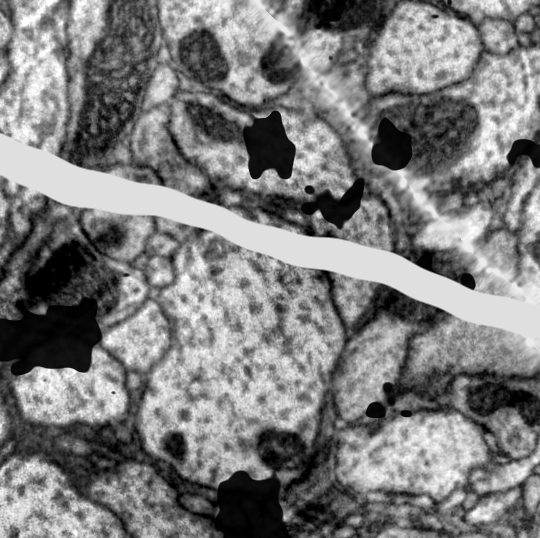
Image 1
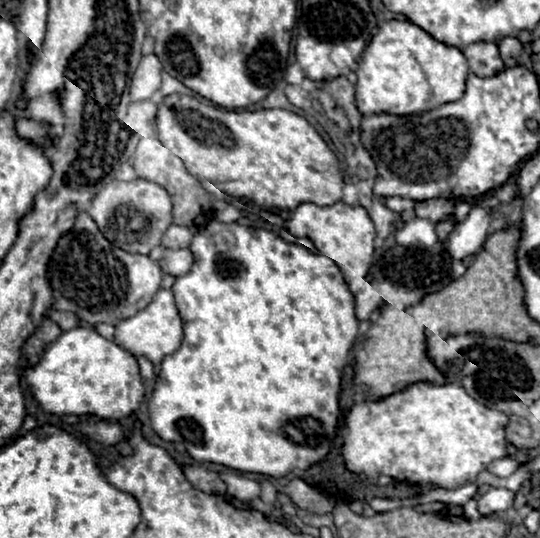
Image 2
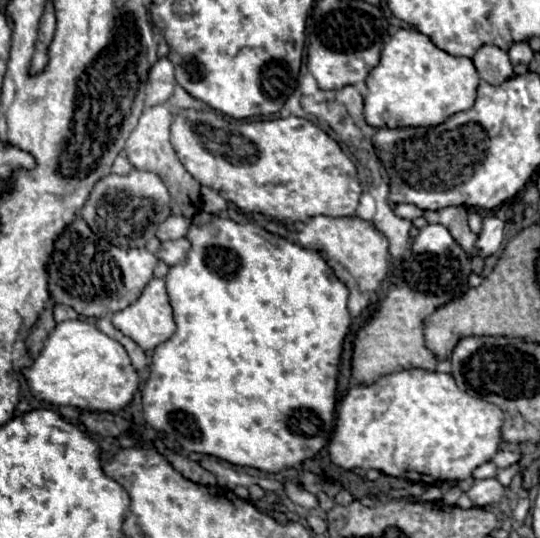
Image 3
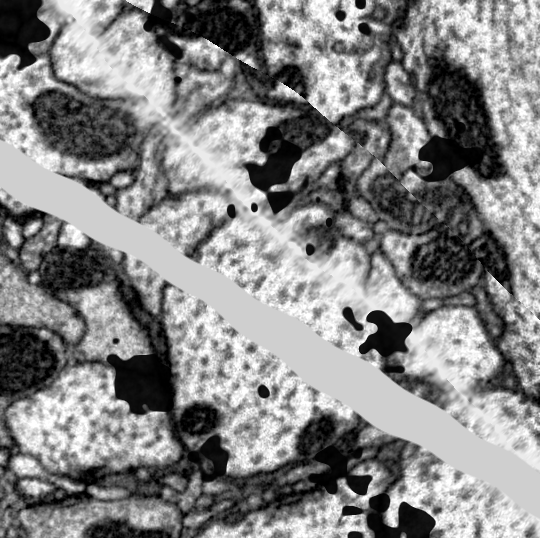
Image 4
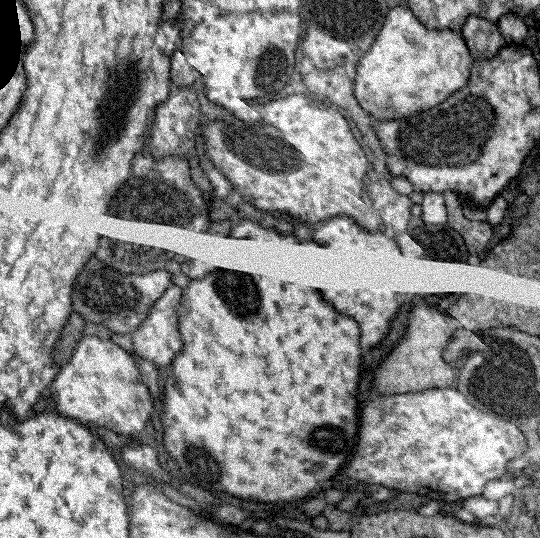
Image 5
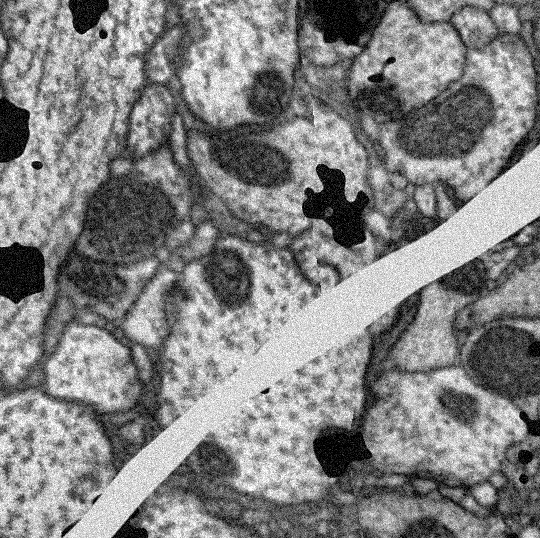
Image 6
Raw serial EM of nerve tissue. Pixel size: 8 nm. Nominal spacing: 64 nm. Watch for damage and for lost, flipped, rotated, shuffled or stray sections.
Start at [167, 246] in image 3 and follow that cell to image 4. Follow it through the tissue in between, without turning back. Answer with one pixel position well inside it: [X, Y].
[353, 228]

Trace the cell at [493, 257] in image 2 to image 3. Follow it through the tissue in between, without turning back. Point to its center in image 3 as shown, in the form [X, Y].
[510, 303]

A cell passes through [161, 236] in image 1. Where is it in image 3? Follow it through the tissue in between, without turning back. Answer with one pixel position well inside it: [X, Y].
[176, 227]

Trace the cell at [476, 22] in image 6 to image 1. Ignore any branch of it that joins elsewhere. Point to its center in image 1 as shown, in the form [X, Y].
[498, 35]

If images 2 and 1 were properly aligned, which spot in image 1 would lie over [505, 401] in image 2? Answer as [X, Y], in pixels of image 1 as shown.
[495, 413]

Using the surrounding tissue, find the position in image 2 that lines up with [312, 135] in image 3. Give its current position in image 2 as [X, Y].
[302, 126]

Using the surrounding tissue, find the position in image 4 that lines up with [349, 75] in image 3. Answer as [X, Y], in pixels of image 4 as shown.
[191, 55]

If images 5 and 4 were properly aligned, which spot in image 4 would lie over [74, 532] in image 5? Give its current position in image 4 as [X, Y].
[443, 514]

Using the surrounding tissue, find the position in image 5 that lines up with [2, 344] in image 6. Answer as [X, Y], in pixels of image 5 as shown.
[22, 358]

